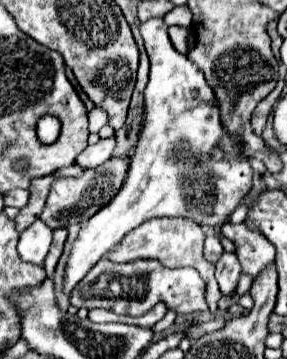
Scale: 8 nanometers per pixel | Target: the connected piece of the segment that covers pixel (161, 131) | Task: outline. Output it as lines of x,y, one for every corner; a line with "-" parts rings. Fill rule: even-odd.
162,18
148,20
140,26
140,34
144,38
144,46
146,46
146,52
150,58
150,80
144,90
146,106
144,106
144,124
142,124
140,140
138,140
138,146
136,146
132,162
130,162
130,172
126,176
126,184
120,188
118,196
114,196
114,200
110,204
106,204
106,208
102,208
86,224
82,224
82,228
78,232
78,238
76,238
76,242
70,250
70,258
66,262
66,272
64,272
64,282
62,282
64,294
68,294
68,296
72,294
76,284
92,270
92,266
100,258
108,256
108,252
114,250
120,244
120,240
130,230
140,226
142,222
146,222
150,218
162,218
162,216
168,216
168,218
186,216
198,224
220,226
220,224
228,222
228,216
234,212
240,198
252,186
250,162
246,158
240,158
238,142
224,136
220,116
218,116
218,104
214,100
214,92
208,88
200,68
192,60
188,60
188,56
174,50
166,30
168,30
168,26
164,24
-
216,142
226,152
224,160
220,160
220,162
210,158
210,152

